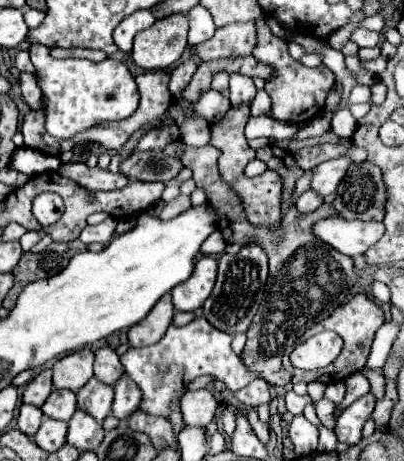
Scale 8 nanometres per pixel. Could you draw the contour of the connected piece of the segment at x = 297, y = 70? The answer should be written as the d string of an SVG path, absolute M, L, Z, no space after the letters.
M265 17L255 21L257 25L257 45L253 47L253 57L273 69L273 77L265 81L265 91L273 101L273 119L277 121L297 121L297 115L304 111L319 111L319 105L325 105L327 91L335 83L335 75L325 65L319 67L305 67L299 61L295 61L287 51L287 41L281 37L275 37L271 29L265 23Z

